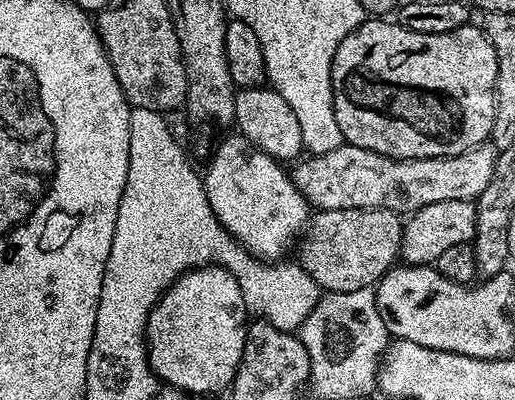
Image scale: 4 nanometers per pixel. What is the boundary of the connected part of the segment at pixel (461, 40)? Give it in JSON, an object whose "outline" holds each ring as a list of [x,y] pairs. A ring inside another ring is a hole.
{"outline":[[[375,16],[365,20],[337,48],[331,65],[331,88],[333,90],[333,108],[337,116],[337,124],[343,133],[346,145],[365,148],[369,152],[384,154],[390,158],[440,158],[441,156],[457,156],[474,146],[484,145],[490,139],[493,120],[495,119],[495,85],[497,84],[497,52],[493,52],[493,44],[487,39],[486,29],[468,24],[461,28],[453,28],[453,32],[413,32],[399,25],[395,20],[384,20]]]}

